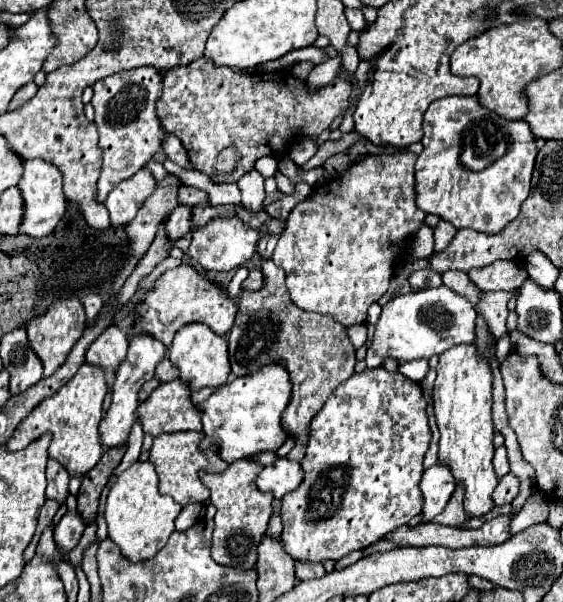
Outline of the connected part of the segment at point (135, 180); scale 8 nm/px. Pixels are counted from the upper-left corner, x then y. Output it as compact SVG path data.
M141 168L131 178L119 182L107 196L105 206L111 214L111 226L129 224L143 202L155 192L157 182L147 168Z

